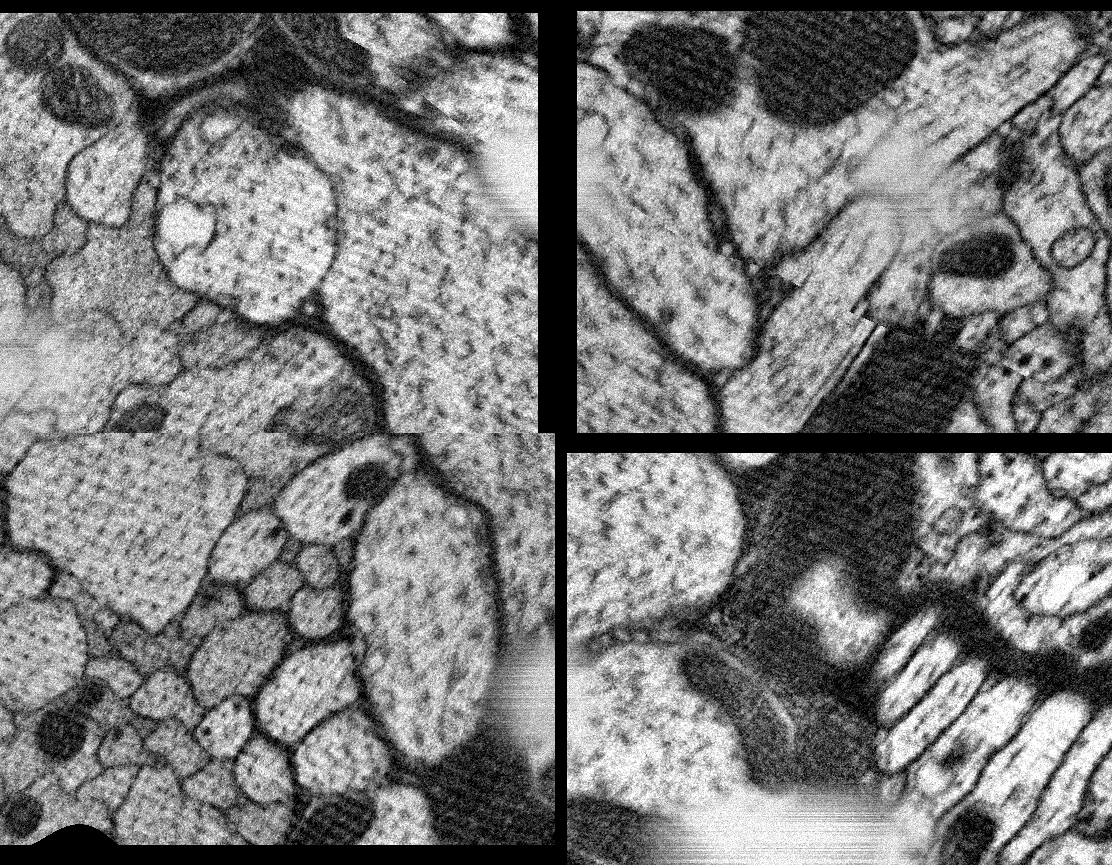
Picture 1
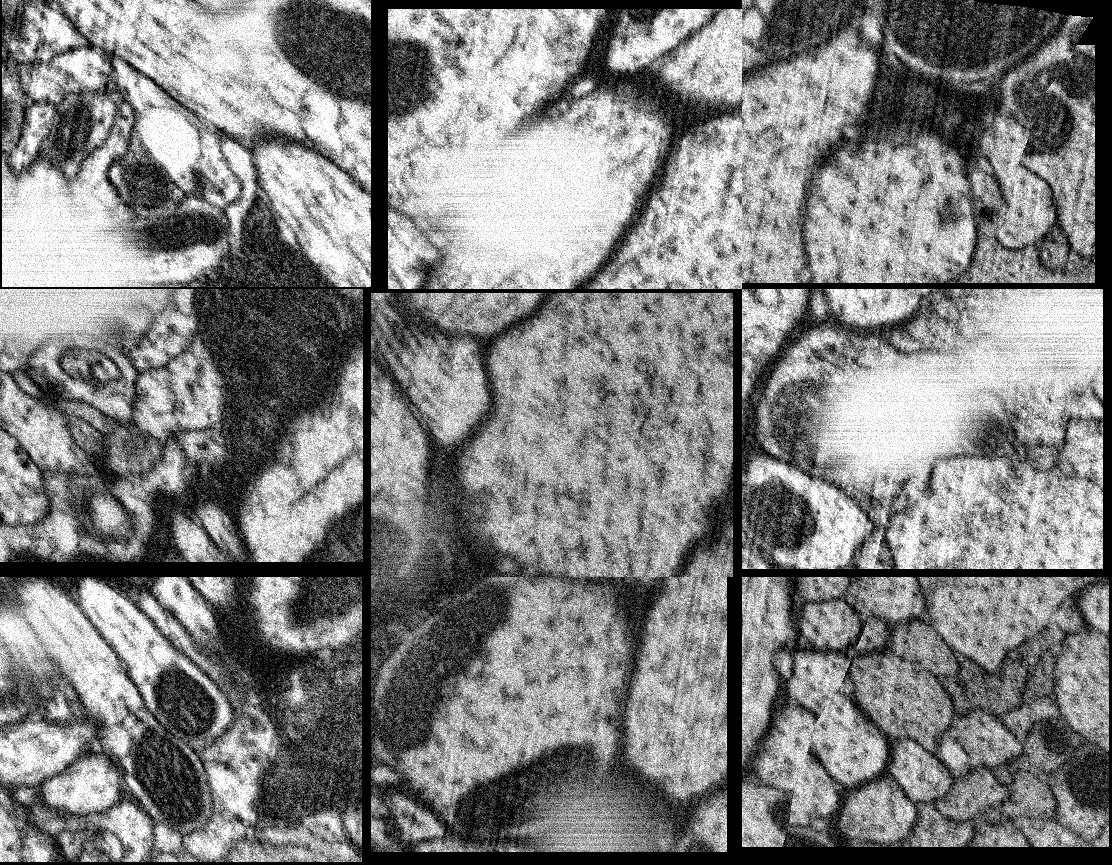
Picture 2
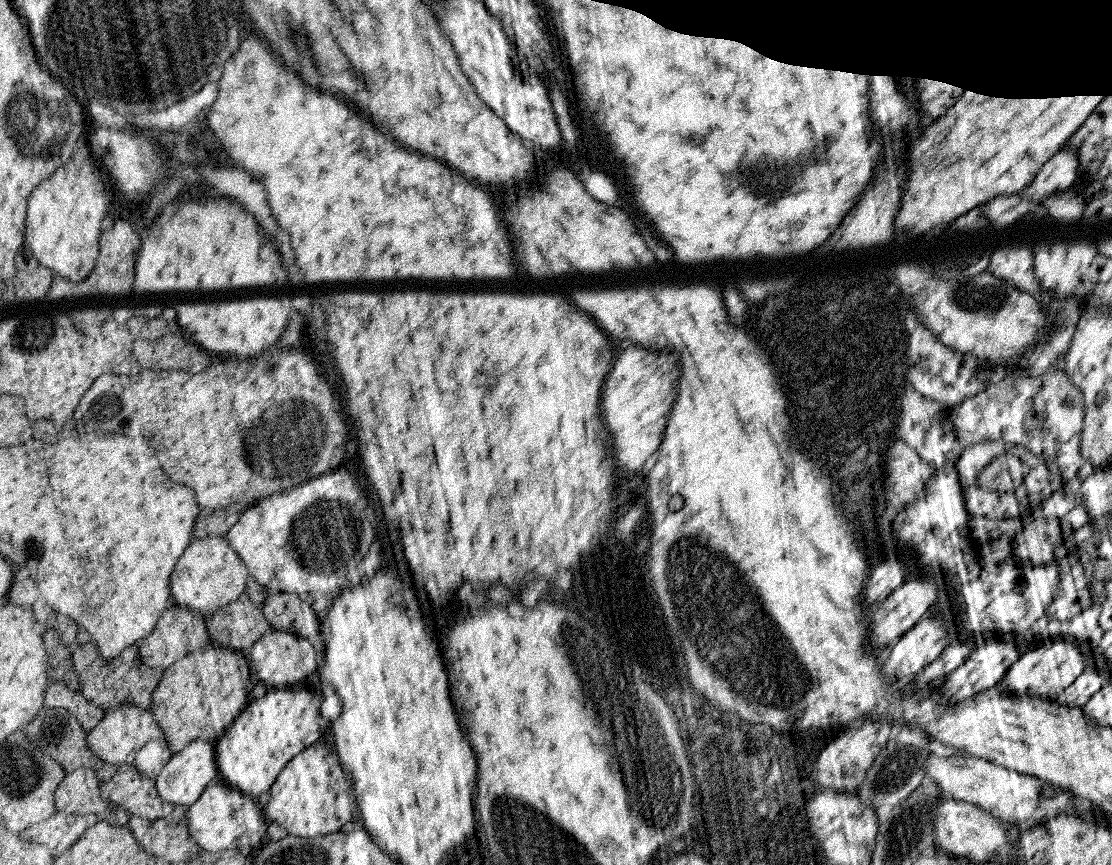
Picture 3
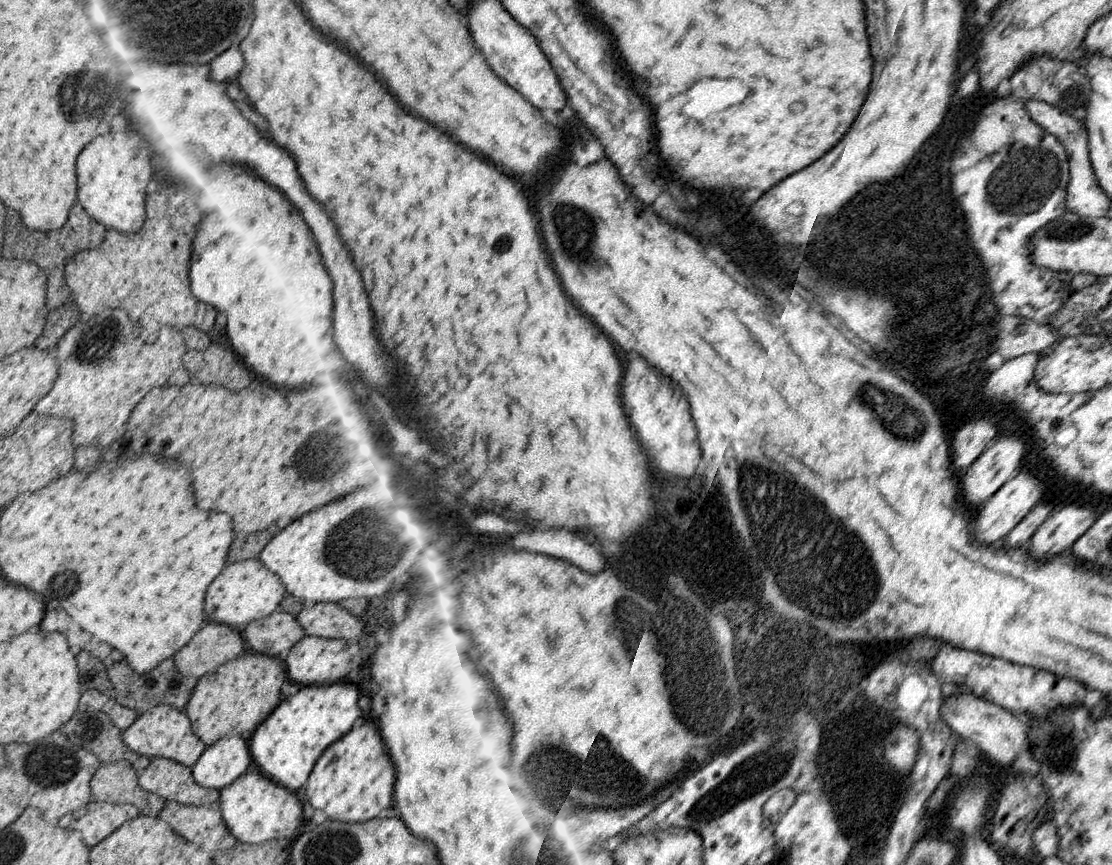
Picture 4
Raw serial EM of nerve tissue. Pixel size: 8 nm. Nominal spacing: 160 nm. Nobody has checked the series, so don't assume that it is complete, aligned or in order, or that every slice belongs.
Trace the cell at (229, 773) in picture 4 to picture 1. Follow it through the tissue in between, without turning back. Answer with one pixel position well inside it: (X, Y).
(223, 733)

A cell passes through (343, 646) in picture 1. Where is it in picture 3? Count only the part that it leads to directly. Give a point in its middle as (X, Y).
(251, 756)

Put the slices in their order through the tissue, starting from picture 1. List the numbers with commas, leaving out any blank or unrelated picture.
1, 2, 3, 4

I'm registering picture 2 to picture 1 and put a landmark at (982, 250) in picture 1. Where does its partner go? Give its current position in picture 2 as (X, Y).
(192, 222)

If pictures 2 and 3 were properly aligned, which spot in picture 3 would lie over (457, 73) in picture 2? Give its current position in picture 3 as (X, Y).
(694, 164)

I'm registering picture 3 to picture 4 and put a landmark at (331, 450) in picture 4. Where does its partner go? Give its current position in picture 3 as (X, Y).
(292, 433)

